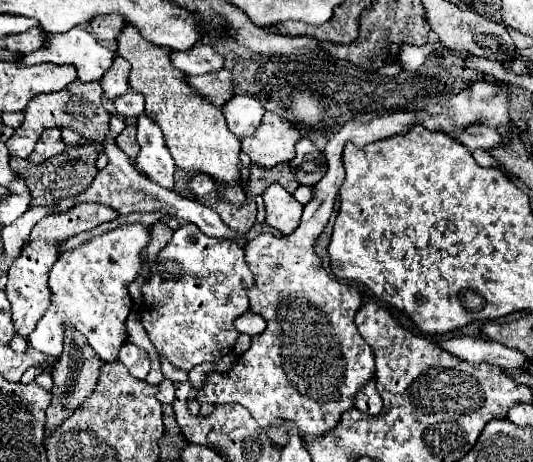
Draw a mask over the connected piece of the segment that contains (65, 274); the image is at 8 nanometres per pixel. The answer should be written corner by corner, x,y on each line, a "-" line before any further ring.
142,224
114,228
72,252
60,254
50,270
50,292
52,302
44,318
36,324
34,332
26,336
26,342
50,356
58,358
63,352
65,325
70,325
86,336
88,343
104,362
112,362
118,350
126,342
126,318
132,308
128,284
140,272
140,252
150,242
150,230

